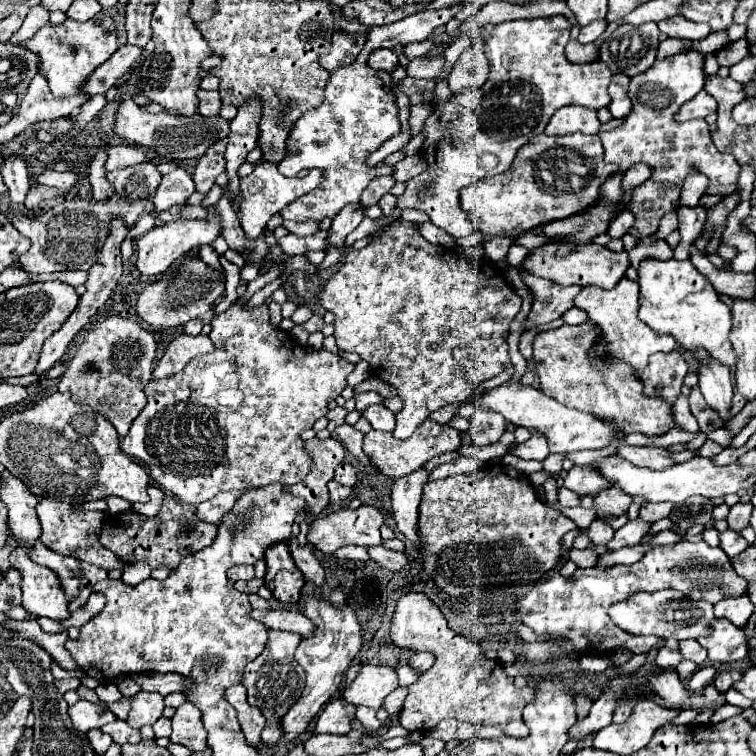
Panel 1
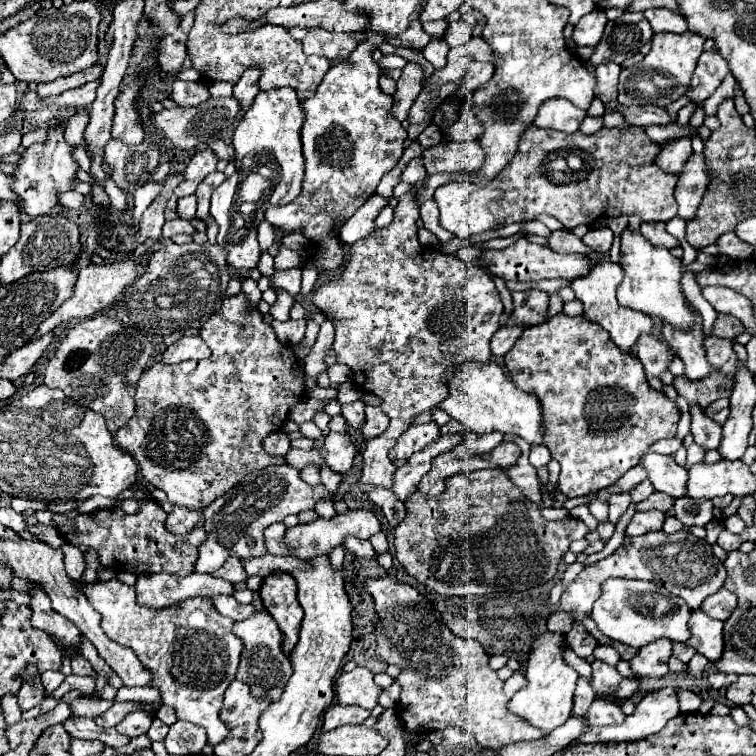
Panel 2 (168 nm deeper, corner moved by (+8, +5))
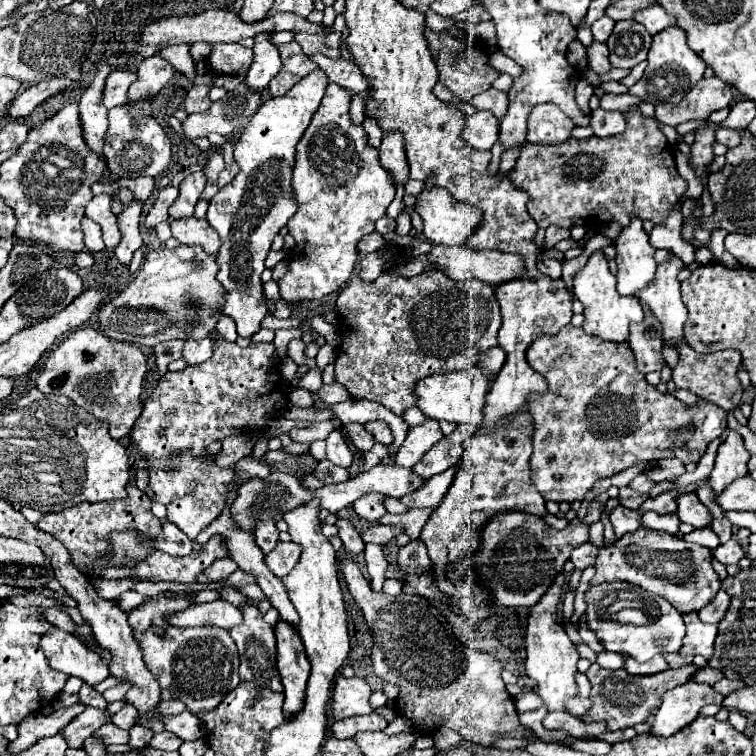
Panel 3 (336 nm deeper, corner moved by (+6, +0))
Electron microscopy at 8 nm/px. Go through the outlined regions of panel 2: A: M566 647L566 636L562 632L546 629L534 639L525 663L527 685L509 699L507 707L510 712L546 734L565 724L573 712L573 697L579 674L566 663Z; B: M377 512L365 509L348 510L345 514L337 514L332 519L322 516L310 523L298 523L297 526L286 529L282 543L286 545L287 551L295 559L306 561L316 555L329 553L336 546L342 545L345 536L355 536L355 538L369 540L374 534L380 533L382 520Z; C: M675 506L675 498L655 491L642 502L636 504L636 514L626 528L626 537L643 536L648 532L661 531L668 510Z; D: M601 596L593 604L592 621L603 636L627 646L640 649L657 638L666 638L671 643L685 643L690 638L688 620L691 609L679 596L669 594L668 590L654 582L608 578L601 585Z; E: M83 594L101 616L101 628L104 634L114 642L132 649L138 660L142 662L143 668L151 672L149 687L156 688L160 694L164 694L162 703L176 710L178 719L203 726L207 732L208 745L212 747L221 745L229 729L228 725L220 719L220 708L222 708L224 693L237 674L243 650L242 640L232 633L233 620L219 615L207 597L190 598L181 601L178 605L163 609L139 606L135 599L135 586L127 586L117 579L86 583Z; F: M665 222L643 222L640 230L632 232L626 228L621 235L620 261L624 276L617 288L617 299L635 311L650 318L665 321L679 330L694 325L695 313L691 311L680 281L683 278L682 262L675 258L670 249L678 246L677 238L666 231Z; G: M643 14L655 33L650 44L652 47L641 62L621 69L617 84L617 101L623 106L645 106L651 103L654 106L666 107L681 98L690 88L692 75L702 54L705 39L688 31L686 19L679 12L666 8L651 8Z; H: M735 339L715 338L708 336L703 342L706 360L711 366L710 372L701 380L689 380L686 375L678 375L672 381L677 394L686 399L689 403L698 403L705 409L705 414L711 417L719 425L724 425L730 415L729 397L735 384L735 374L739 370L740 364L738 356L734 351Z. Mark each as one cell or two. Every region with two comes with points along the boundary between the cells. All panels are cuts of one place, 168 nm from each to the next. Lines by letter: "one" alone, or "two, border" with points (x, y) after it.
A: one
B: one
C: two, border (637, 511), (658, 509), (665, 512)
D: one
E: one
F: two, border (639, 230), (652, 244), (664, 245), (669, 249)
G: two, border (687, 31), (681, 33), (657, 31), (655, 33)
H: two, border (728, 397), (720, 397), (704, 408)

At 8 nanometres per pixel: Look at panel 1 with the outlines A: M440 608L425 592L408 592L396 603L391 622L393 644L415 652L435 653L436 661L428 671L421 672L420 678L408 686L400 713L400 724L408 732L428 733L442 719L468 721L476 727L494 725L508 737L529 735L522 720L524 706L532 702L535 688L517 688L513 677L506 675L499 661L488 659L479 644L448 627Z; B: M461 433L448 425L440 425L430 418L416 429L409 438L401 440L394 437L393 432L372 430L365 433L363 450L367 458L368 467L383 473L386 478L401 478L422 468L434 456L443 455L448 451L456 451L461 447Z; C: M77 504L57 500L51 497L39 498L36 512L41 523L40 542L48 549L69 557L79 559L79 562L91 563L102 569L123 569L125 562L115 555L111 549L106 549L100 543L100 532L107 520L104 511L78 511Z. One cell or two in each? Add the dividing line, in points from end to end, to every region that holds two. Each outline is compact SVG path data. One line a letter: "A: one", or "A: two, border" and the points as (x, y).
A: one
B: one
C: one

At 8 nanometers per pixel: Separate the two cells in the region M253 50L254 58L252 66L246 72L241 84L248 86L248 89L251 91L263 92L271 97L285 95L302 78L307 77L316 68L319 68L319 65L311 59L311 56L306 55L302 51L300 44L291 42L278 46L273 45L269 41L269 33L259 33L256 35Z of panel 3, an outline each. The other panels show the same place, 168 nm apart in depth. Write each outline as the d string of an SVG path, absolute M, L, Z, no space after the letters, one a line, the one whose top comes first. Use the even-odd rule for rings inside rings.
M259 33L255 37L252 66L246 72L241 84L255 92L266 93L268 84L282 68L281 57L276 45L269 41L269 33Z
M296 42L278 45L282 68L268 84L266 95L281 96L291 91L302 78L314 72L319 65L306 55Z

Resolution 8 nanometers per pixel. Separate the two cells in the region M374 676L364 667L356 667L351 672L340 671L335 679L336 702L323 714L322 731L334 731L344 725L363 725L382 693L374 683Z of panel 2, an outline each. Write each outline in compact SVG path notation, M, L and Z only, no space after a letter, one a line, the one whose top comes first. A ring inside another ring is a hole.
M356 667L351 672L340 671L335 679L336 702L372 710L378 705L382 689L374 683L374 676L364 667Z
M334 702L323 714L321 730L324 732L334 731L335 728L344 725L361 724L370 717L370 711L359 707L351 707Z

